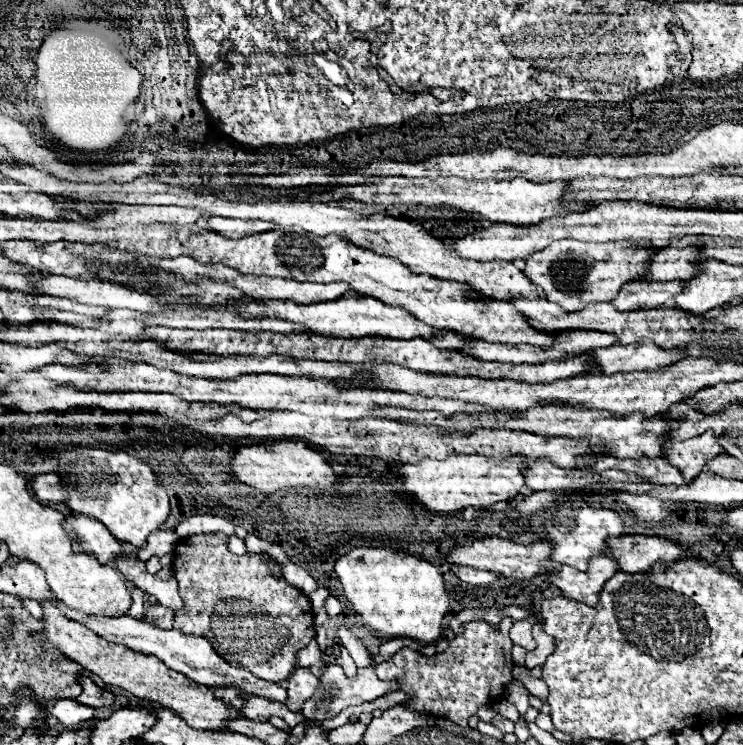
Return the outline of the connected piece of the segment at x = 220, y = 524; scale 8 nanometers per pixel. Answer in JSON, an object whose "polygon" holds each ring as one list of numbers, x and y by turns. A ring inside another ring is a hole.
{"polygon":[[190,515,186,519,182,519,174,533,178,537,190,537,190,535,198,535,198,533,226,533,228,537,234,535,234,523,224,519,224,517,218,517,218,515]]}

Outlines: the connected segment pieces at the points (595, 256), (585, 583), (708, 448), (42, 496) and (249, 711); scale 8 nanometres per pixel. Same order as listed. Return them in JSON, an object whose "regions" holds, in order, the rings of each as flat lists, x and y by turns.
{"regions":[[[616,241,616,243,574,243,572,247,550,245,542,251,532,253,526,259,526,277,530,283,544,289,544,297,560,307,584,309,584,305,594,301,612,301,620,287,626,281,638,279,644,275,644,261,648,261,652,253,642,249,640,243,632,241]],[[596,557,588,571,578,571,574,567,560,567,550,573,550,581,562,589,568,599,596,605,604,583,618,571,618,561,614,557]],[[706,431,688,441,666,443,664,459,670,461,670,465,674,465,682,473,684,481,692,481,692,477,696,477,702,471,706,461,710,461,712,457,716,457,722,451,724,449,716,441,714,433]],[[40,473,32,477,32,493,42,501,42,503,60,503,66,499,66,495,60,489,60,477,56,473]],[[242,695,242,701,244,701,244,713,252,721,262,721,262,715,278,715,288,725,296,725,300,721,306,721,306,717,302,713,294,713,286,705,278,705,278,703,272,703,268,699,252,697,252,695]]]}

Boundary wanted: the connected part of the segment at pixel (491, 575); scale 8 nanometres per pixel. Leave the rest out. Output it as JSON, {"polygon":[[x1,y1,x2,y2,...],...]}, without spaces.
{"polygon":[[460,567,460,571,456,573,458,579,462,579,464,583,468,585,490,585,498,575,494,571,480,571,480,569,474,569,474,567]]}

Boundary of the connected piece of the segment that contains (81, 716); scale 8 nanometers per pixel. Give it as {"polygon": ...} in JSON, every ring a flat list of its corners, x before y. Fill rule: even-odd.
{"polygon":[[60,699,60,701,46,701,44,705,48,709,48,715,58,719,62,725,66,725,68,729,70,727,76,727,80,725,82,721,90,721,96,717,98,709,92,709,92,707,84,707,80,705,76,699]]}

